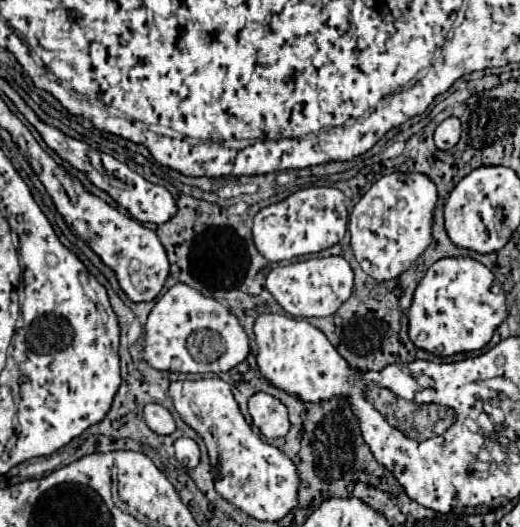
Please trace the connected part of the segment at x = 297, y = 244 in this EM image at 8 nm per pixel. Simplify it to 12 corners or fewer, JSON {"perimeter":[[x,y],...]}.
{"perimeter":[[305,188],[257,212],[269,262],[345,236],[345,194]]}

